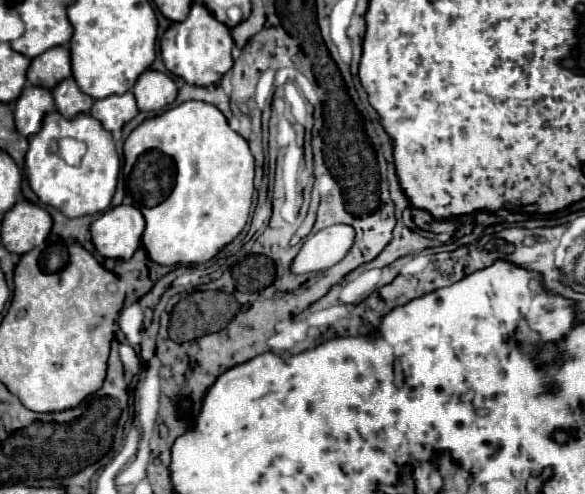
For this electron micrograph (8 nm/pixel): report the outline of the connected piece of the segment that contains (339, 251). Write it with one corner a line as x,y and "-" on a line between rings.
337,223
321,229
315,235
309,235
295,257
291,269
293,273
311,273
323,271
337,265
353,247
355,231
345,223

